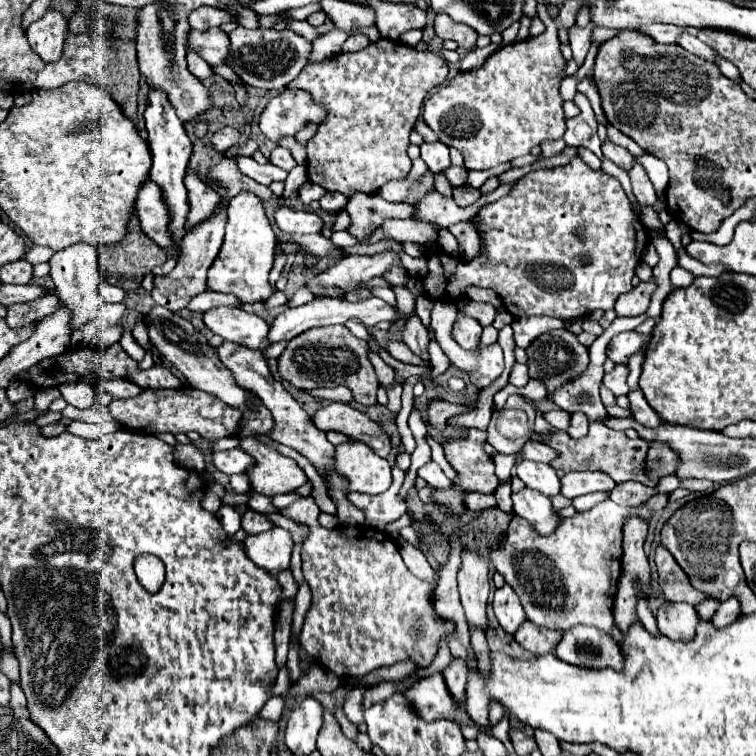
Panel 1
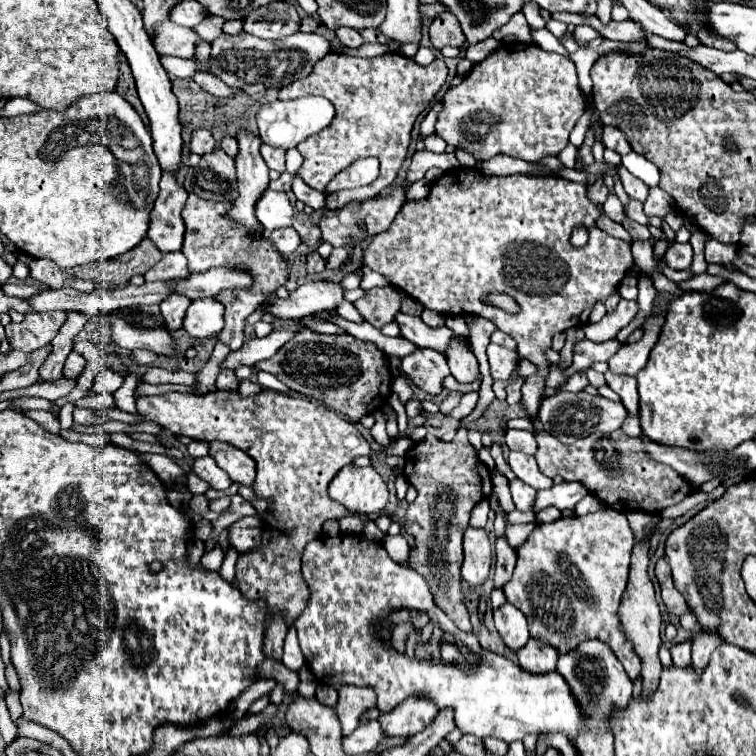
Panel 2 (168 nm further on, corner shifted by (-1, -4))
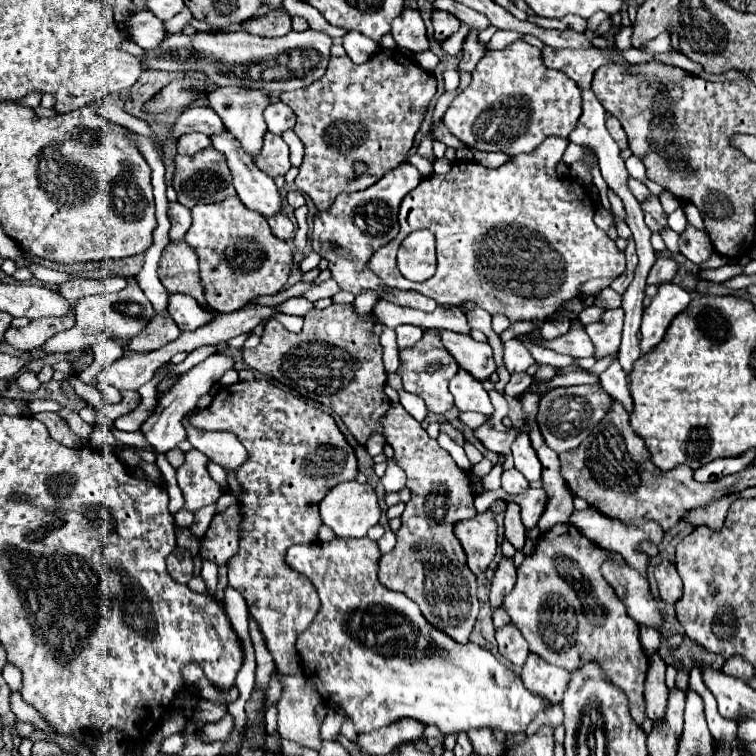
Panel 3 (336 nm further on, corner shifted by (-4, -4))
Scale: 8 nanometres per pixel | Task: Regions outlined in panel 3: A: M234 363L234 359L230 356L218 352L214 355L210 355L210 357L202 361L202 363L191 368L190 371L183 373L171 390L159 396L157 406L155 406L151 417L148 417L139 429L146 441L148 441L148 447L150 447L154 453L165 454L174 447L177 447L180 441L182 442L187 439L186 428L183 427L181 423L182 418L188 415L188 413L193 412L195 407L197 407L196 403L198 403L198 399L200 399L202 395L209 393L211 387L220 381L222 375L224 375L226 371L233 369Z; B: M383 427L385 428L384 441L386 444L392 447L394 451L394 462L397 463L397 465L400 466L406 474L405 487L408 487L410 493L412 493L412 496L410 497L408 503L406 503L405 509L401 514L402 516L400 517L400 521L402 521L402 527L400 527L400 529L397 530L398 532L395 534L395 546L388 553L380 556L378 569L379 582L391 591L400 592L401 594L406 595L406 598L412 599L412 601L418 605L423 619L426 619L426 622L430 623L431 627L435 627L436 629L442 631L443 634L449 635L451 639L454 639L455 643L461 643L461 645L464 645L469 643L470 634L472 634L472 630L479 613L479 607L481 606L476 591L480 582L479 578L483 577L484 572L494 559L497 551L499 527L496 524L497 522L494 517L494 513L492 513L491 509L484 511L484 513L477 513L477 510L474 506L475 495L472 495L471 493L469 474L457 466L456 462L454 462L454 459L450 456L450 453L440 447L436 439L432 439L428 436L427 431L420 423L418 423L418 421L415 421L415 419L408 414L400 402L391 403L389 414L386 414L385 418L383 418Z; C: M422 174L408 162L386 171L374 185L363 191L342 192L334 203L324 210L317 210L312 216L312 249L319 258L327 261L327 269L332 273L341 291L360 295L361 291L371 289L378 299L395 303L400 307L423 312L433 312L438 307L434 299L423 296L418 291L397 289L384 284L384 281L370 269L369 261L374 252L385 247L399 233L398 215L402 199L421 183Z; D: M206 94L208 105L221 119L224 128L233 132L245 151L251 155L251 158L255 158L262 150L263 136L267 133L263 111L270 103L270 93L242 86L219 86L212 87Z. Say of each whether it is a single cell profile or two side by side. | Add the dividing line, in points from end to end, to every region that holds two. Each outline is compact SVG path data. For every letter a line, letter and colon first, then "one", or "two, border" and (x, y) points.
A: one
B: two, border (477, 514), (458, 521), (453, 526), (453, 535), (465, 554), (467, 566), (479, 577)
C: one
D: one

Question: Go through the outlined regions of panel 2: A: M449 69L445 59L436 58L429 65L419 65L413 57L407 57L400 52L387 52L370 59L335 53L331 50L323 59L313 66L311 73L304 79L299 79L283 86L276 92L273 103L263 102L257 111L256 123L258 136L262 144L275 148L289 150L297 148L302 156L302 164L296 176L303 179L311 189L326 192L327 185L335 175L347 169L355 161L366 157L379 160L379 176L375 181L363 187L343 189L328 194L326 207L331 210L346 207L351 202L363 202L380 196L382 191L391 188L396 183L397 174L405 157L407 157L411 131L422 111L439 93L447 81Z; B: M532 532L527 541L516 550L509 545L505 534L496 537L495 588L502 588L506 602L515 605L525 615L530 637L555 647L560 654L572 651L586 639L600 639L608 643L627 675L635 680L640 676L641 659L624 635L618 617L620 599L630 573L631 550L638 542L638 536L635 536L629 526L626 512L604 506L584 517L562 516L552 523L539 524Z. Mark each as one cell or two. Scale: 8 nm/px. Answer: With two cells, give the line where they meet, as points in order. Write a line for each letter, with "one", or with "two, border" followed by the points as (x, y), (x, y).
A: two, border (276, 97), (290, 99), (321, 95), (334, 107), (332, 121), (307, 136), (297, 147)
B: two, border (516, 550), (515, 566), (502, 587)

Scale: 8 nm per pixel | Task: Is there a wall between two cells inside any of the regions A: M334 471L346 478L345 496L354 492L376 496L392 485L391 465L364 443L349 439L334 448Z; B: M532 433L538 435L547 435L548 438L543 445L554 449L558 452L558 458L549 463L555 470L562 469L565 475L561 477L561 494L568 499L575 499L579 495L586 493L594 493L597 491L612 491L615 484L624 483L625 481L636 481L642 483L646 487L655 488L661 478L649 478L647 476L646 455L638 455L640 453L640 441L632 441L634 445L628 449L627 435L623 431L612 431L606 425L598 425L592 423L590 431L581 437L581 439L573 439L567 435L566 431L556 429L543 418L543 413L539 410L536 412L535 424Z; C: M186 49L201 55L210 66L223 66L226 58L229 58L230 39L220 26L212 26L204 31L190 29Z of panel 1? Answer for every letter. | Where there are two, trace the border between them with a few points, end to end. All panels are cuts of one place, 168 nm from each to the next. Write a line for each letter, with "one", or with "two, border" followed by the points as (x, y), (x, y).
A: one
B: two, border (566, 473), (569, 471), (602, 470), (612, 479), (614, 484)
C: one

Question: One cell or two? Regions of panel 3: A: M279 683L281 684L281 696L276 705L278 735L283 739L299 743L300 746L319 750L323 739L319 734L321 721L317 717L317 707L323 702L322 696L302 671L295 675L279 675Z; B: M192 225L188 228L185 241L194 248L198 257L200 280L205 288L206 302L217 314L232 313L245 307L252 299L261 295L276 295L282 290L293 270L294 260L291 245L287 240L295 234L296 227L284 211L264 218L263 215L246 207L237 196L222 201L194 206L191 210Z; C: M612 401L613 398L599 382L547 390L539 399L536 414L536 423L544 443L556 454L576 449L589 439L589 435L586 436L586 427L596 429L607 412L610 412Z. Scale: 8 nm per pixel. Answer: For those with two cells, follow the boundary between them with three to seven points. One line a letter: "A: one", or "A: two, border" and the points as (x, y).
A: one
B: two, border (267, 218), (266, 221), (271, 231), (286, 241)
C: one

